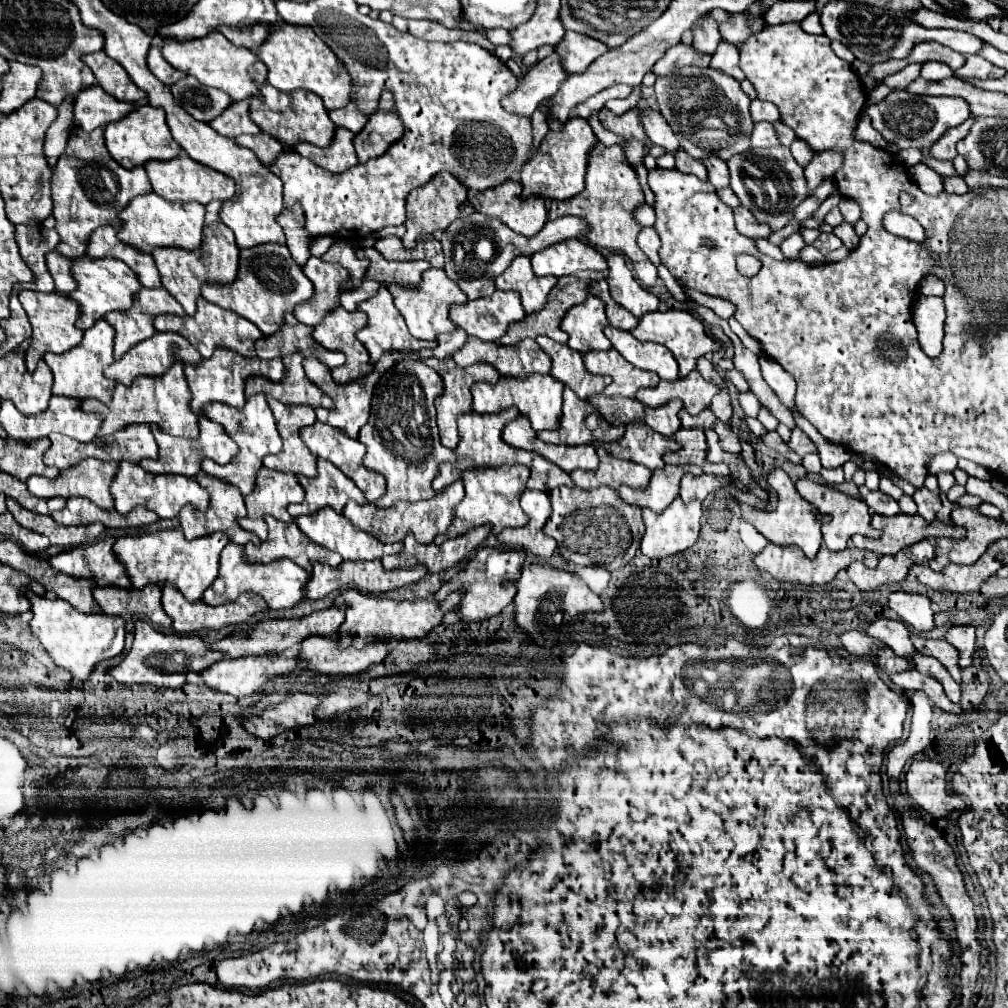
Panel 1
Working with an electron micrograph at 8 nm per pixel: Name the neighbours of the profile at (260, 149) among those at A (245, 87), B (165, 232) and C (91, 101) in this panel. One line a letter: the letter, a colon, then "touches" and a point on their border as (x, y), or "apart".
A: apart
B: apart
C: apart

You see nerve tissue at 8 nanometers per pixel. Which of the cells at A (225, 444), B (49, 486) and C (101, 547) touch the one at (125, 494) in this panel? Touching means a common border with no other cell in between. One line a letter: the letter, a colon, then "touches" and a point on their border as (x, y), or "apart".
A: touches (175, 473)
B: touches (112, 485)
C: apart

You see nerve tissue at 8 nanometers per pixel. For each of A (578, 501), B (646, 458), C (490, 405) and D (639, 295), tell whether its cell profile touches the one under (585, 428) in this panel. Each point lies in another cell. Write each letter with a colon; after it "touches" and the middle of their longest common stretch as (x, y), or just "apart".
A: apart
B: touches (617, 440)
C: touches (560, 417)
D: apart

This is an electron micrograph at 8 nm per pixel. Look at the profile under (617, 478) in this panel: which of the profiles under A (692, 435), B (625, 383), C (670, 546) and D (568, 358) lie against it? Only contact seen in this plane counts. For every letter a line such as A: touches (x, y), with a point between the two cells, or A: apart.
A: apart
B: apart
C: apart
D: apart

